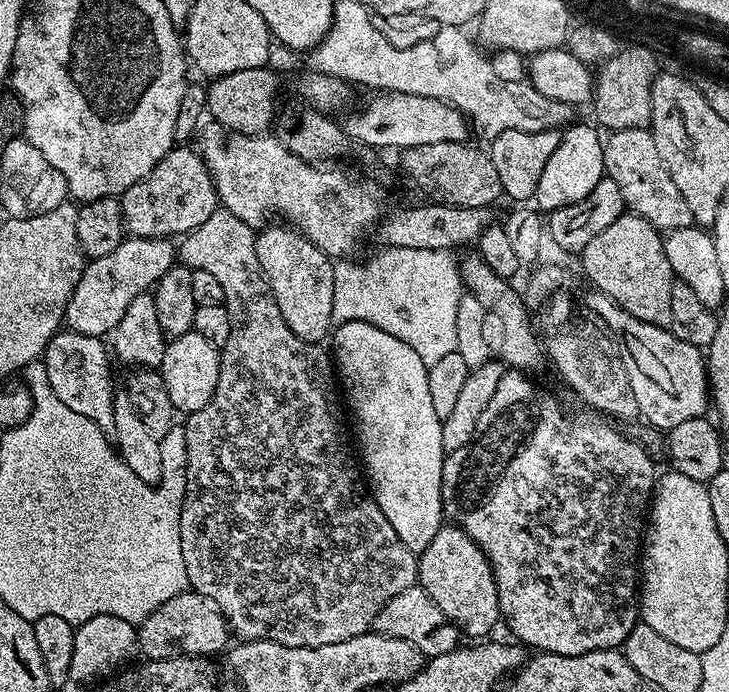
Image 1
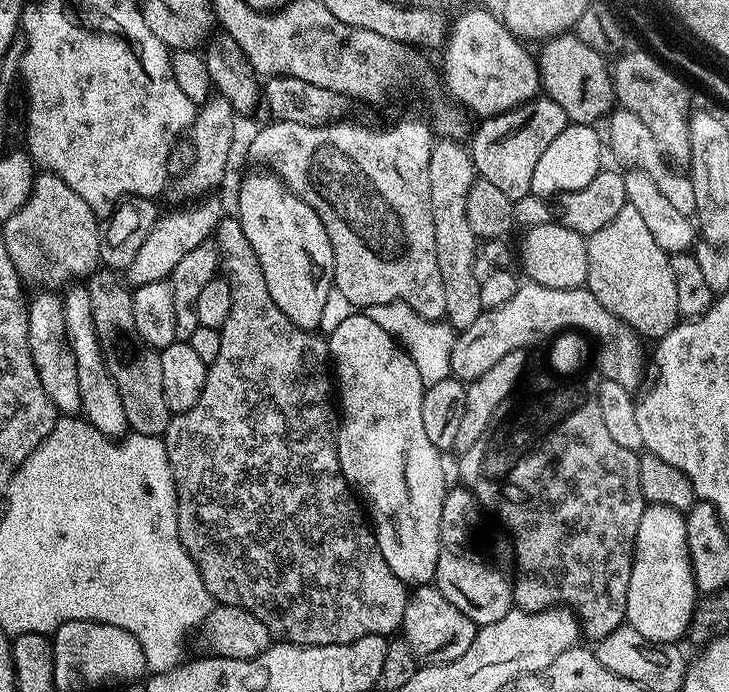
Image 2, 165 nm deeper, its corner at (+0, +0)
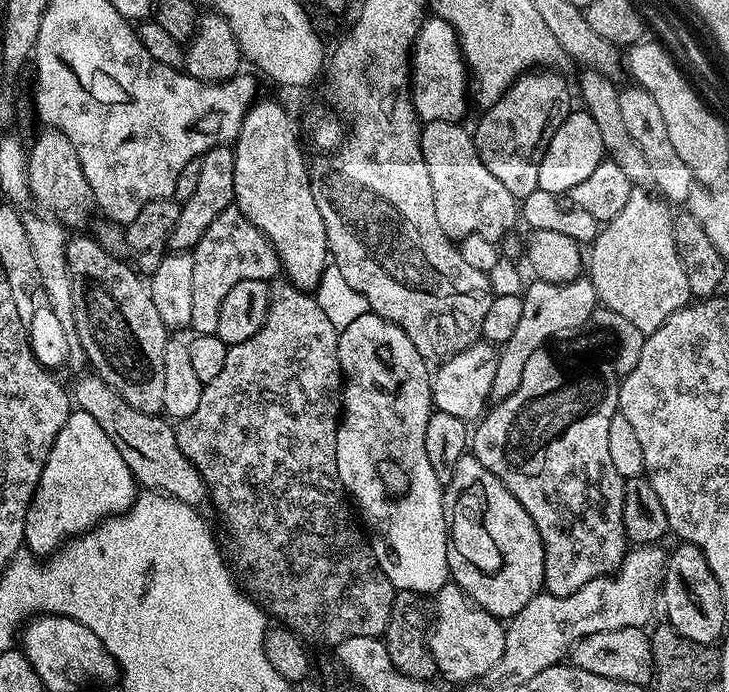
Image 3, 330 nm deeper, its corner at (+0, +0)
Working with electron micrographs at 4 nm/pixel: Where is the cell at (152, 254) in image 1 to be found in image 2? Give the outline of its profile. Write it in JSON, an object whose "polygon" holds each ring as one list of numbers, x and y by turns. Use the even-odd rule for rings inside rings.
{"polygon":[[208,194,195,202,184,206,181,212,167,212,161,215,155,226,150,230,146,242,142,242,142,250,138,250,134,262,126,270,126,280,129,285,137,286,144,283,168,280,174,266,182,262,190,250,209,243,213,239,215,230,226,215,226,209,216,194]]}

